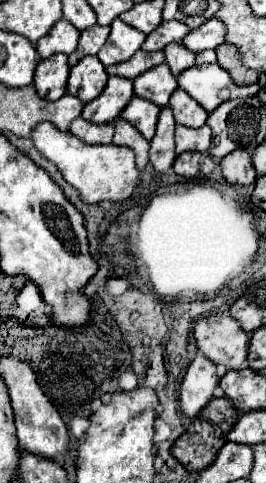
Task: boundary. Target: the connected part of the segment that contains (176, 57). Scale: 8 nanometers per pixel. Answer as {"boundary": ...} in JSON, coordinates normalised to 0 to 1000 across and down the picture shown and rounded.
{"boundary":[[[635,89],[620,101],[620,118],[628,118],[628,135],[650,147],[650,155],[680,155],[688,147],[733,139],[733,135],[763,135],[763,130],[816,130],[808,106],[763,106],[763,110],[718,110],[703,97],[688,97],[688,89]]]}

